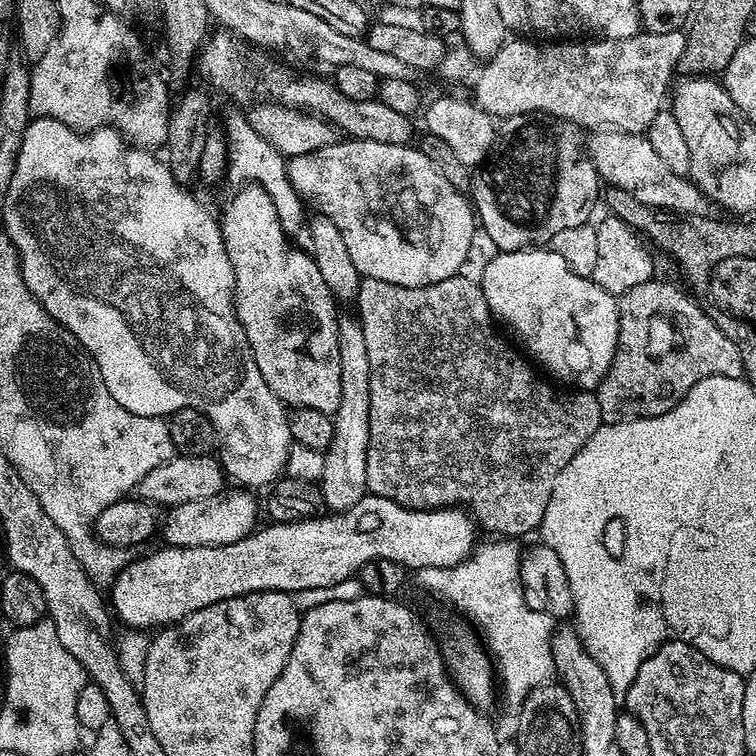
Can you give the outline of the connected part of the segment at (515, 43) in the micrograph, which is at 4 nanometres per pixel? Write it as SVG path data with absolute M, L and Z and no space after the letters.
M643 30L637 36L621 40L588 38L583 42L537 42L532 38L508 38L498 54L487 57L485 64L488 65L479 69L480 77L479 72L475 77L474 103L493 118L542 112L546 116L557 116L574 125L590 128L588 130L620 129L644 134L650 122L654 122L654 114L665 107L676 63L682 58L685 39L683 31L650 34Z

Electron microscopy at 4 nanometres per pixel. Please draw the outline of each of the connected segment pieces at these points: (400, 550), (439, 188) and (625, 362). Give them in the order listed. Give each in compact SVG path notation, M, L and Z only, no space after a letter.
M366 494L357 504L350 506L350 510L345 512L337 512L335 514L321 514L313 516L311 520L295 520L294 522L286 522L285 524L277 524L268 522L268 525L257 527L246 538L242 538L238 542L230 542L226 546L190 546L189 548L174 548L171 546L160 546L153 556L144 556L141 560L136 560L133 564L124 564L120 573L117 574L115 580L110 585L112 591L112 600L110 596L110 608L114 613L115 619L120 620L132 630L159 630L165 626L177 624L183 620L185 616L194 614L198 610L202 610L206 606L214 606L214 602L222 602L230 598L238 598L245 596L251 592L286 592L295 594L302 590L314 590L315 588L325 588L326 586L334 586L338 582L346 582L353 579L359 573L362 566L366 566L366 562L374 562L374 558L390 558L394 562L401 564L405 570L419 570L421 568L453 568L455 564L460 564L473 555L474 549L477 547L476 532L478 533L478 525L471 515L465 509L457 506L454 508L407 508L398 502L394 502L390 498L382 498Z
M351 138L337 139L335 144L322 146L310 154L291 157L287 161L288 181L292 188L298 193L301 200L316 207L315 211L321 216L330 218L334 226L338 226L342 234L342 242L346 242L346 250L350 250L350 258L354 258L354 266L359 270L361 277L378 278L382 282L390 282L398 286L426 286L434 282L442 282L446 278L457 275L464 264L464 259L468 256L468 251L472 248L472 239L478 236L478 220L474 215L473 205L465 193L460 192L440 173L432 160L426 158L426 154L420 152L419 147L409 146L407 144L387 144L386 142L370 142L369 140L354 140Z
M653 278L619 297L618 346L610 370L594 390L603 423L617 424L634 416L666 414L702 378L744 376L738 346L718 330L703 307L685 292Z

